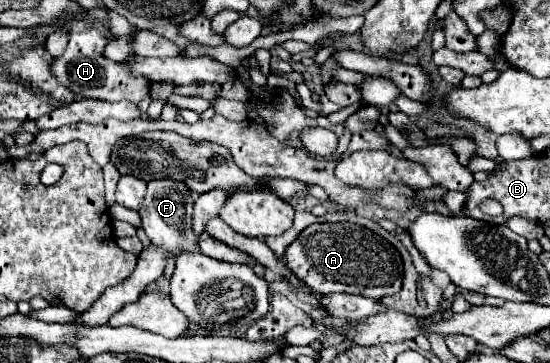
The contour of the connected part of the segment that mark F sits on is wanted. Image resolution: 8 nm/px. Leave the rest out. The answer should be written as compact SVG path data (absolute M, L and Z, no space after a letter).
M159 179L159 181L147 183L147 195L145 195L145 203L141 205L139 215L151 243L157 245L167 255L165 271L163 271L165 279L173 277L179 255L199 251L199 237L193 233L193 223L191 223L193 201L195 201L195 195L187 191L185 183L177 183L173 179Z

